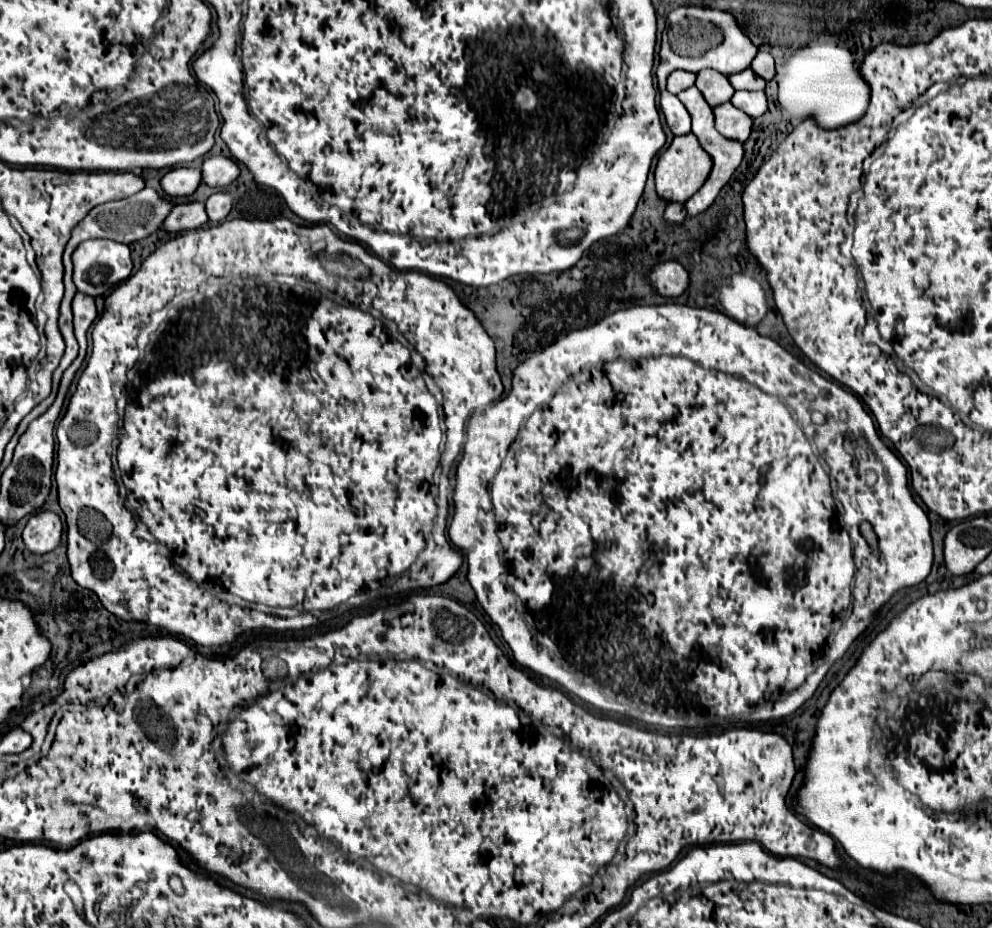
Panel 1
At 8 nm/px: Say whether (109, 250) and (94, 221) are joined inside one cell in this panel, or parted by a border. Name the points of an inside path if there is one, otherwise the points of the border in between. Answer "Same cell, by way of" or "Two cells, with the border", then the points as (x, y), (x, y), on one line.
Two cells, with the border (77, 292), (77, 287), (73, 282), (72, 255), (80, 246), (80, 243), (94, 239), (109, 239), (129, 246)

